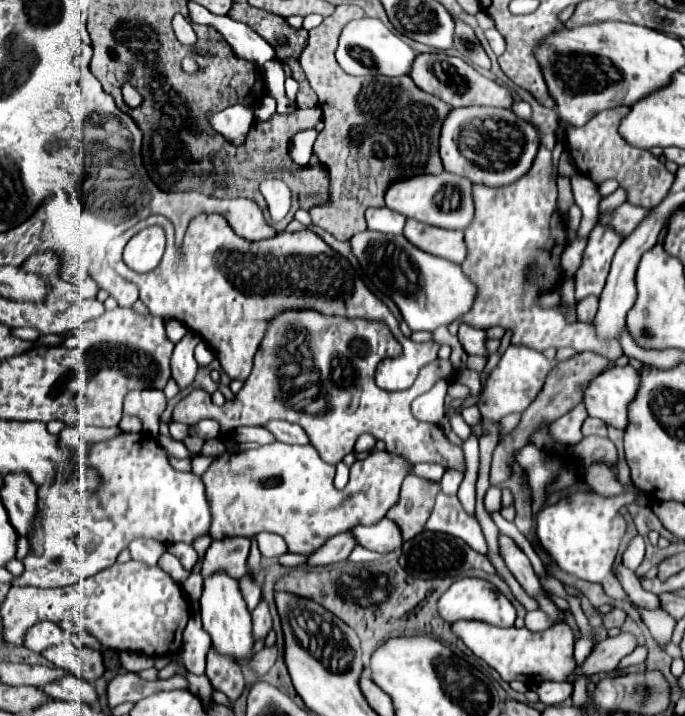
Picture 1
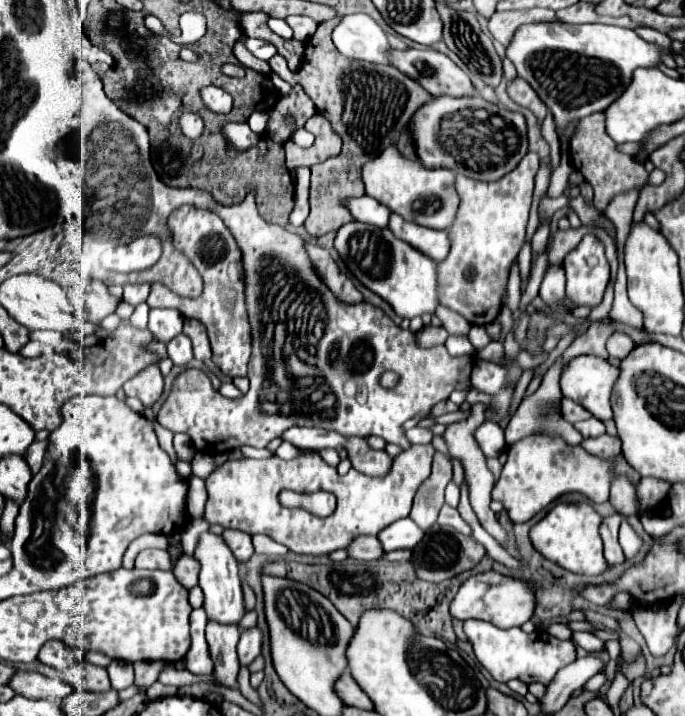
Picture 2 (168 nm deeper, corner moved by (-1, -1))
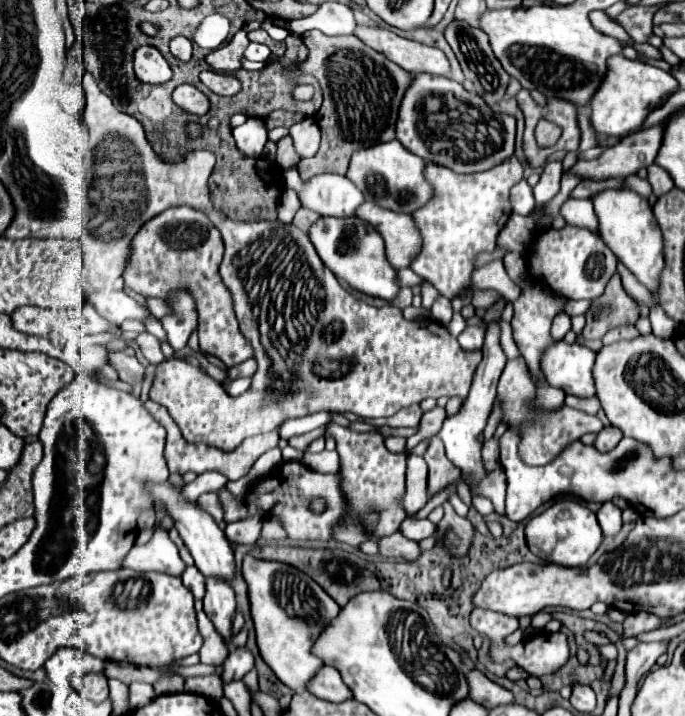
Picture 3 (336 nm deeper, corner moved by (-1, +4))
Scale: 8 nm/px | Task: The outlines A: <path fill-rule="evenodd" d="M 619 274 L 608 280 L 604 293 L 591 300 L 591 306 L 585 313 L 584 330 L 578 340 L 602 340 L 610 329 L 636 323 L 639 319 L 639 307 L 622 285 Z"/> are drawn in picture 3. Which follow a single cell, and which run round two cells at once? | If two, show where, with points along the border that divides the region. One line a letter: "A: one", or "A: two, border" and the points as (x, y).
A: one

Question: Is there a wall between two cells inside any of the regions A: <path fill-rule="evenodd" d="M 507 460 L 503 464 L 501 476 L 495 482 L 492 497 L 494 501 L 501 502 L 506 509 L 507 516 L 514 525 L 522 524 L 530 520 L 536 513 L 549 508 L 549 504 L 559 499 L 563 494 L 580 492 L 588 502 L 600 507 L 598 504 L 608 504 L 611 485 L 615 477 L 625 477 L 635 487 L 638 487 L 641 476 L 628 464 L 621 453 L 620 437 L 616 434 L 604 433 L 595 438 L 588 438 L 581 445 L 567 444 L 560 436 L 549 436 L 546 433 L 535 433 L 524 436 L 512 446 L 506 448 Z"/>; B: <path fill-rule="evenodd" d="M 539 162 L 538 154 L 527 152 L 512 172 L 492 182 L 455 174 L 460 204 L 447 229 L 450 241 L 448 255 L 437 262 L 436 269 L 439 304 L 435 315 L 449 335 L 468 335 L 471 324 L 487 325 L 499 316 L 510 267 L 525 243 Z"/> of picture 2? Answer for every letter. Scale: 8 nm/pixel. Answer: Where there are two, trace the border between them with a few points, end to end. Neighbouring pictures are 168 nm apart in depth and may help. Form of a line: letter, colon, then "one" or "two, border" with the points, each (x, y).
A: two, border (581, 444), (587, 451), (603, 459), (620, 453)
B: two, border (439, 303), (443, 303), (459, 313), (470, 325)

